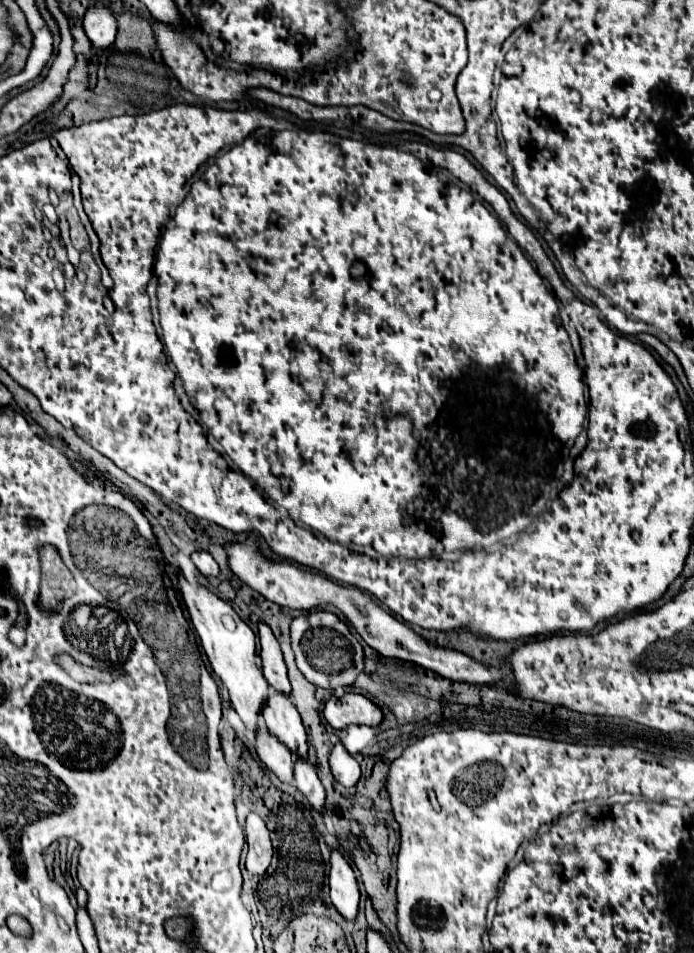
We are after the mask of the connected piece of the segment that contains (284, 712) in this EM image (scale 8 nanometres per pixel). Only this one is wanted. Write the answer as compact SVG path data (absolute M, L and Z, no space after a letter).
M270 695L266 707L262 709L262 717L270 735L286 745L294 757L306 757L306 731L292 699L286 699L286 695Z

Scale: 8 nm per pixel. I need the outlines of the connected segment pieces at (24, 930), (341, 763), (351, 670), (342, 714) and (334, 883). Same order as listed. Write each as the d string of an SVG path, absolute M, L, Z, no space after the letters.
M11 915L7 919L7 925L13 933L20 935L30 935L30 925L26 919L22 919L20 915Z
M336 743L330 753L330 769L334 779L344 787L354 787L360 779L360 765L342 743Z
M314 611L300 615L292 621L292 649L296 653L296 665L302 675L324 689L350 687L358 673L364 669L364 651L348 623L328 611Z
M346 693L344 697L330 697L324 705L324 719L334 729L344 729L348 725L368 725L378 727L382 721L382 711L368 697L358 693Z
M332 851L332 869L330 869L330 899L336 911L346 919L354 921L358 915L360 891L352 865L342 857L340 851Z

